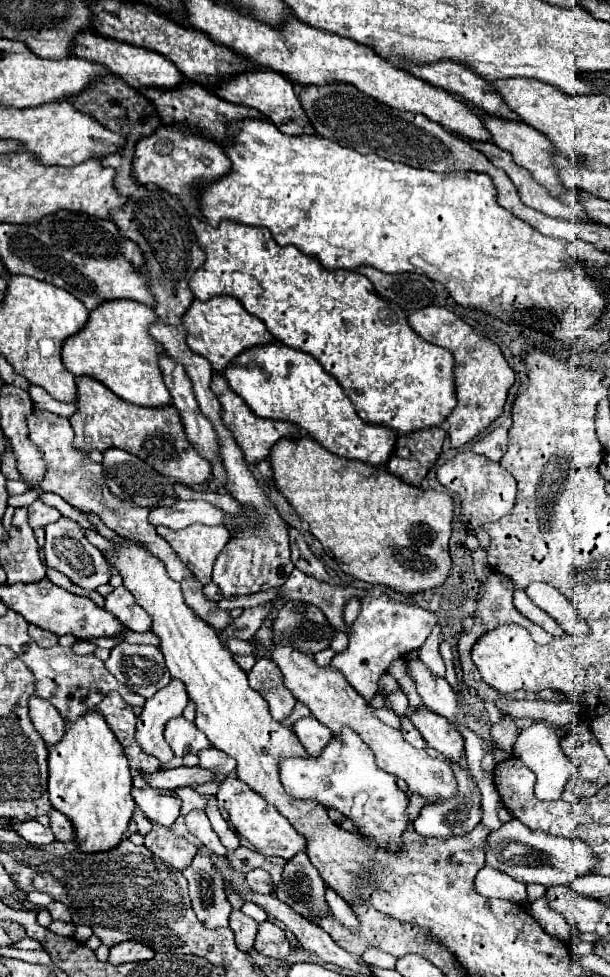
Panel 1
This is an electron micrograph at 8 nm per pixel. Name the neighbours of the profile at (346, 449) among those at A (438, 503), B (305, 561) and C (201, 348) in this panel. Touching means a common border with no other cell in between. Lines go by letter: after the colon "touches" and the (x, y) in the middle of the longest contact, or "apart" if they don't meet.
A: touches (339, 455)
B: apart
C: touches (246, 349)

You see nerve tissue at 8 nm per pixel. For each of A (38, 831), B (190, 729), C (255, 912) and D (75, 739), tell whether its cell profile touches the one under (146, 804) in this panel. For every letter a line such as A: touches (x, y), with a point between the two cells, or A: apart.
A: apart
B: apart
C: apart
D: touches (132, 798)

